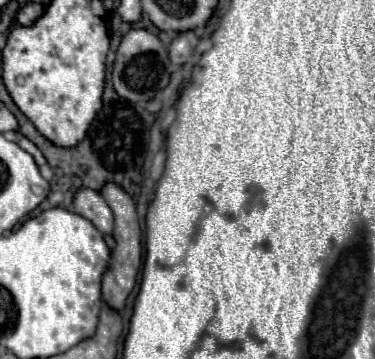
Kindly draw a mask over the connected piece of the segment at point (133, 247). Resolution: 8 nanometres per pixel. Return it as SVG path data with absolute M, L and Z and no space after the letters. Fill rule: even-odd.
M104 184L100 194L104 196L104 200L108 202L112 214L114 214L114 230L112 236L116 240L116 246L112 250L112 260L108 264L108 268L102 274L102 294L104 300L110 306L116 306L118 310L124 306L124 300L128 298L128 294L132 292L134 284L136 284L136 276L142 264L142 244L140 244L140 224L138 224L138 216L136 216L136 206L132 202L132 198L118 186L118 184Z

